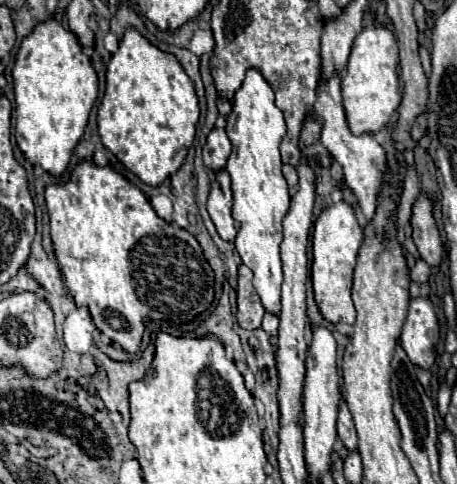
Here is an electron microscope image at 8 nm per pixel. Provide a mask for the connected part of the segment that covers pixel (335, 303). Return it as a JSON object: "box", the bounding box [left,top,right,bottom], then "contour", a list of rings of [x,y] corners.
{"box":[311,201,363,323],"contour":[[[339,201],[321,211],[313,227],[313,263],[311,263],[311,283],[315,303],[319,313],[329,323],[355,323],[355,307],[351,301],[353,267],[357,251],[363,243],[363,229],[357,223],[355,211],[347,201]]]}

